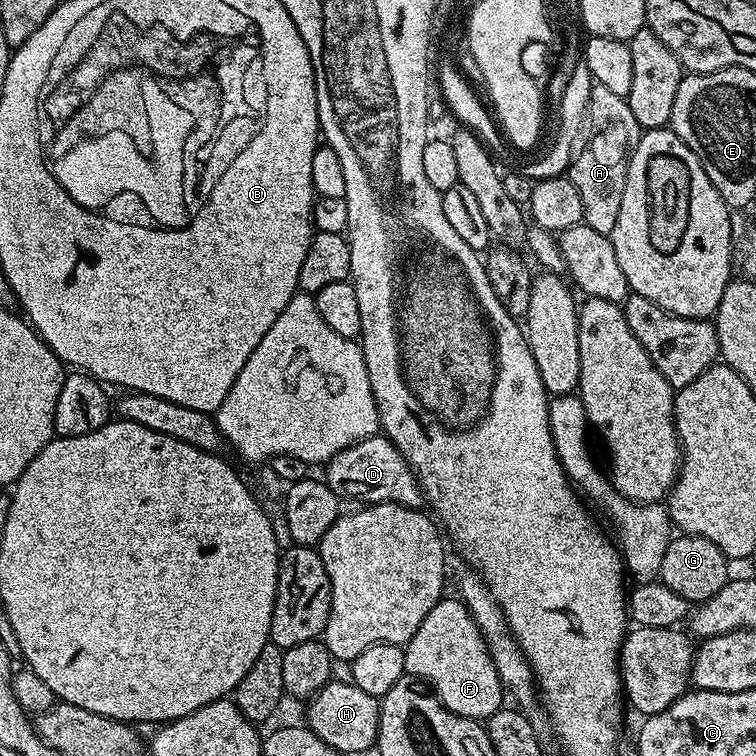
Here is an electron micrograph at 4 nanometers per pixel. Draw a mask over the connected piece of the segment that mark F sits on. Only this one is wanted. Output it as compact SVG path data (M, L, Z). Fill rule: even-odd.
M442 598L437 602L434 610L430 610L430 614L426 614L426 618L422 620L422 626L418 626L418 630L414 632L414 638L410 638L408 643L403 645L404 671L417 680L423 680L454 714L486 722L505 703L506 689L500 683L498 670L494 666L494 658L484 641L484 635L478 630L468 608L459 598L448 599Z

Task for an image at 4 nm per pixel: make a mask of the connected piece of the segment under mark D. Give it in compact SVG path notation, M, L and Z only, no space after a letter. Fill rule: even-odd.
M377 434L358 442L354 446L346 446L326 465L326 483L339 498L360 500L361 505L401 504L407 508L420 508L425 503L424 492L412 468L402 458L400 451L388 441L387 436Z

